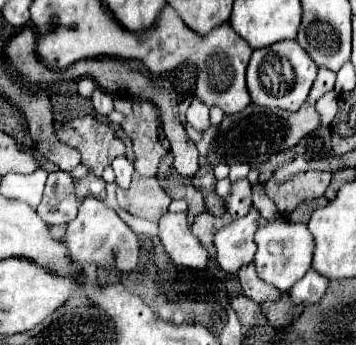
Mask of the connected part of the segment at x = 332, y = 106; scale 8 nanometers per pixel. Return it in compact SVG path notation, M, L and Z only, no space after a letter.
M335 89L329 91L329 95L323 95L319 101L317 101L317 111L321 113L321 123L323 125L329 125L337 113L337 93Z

